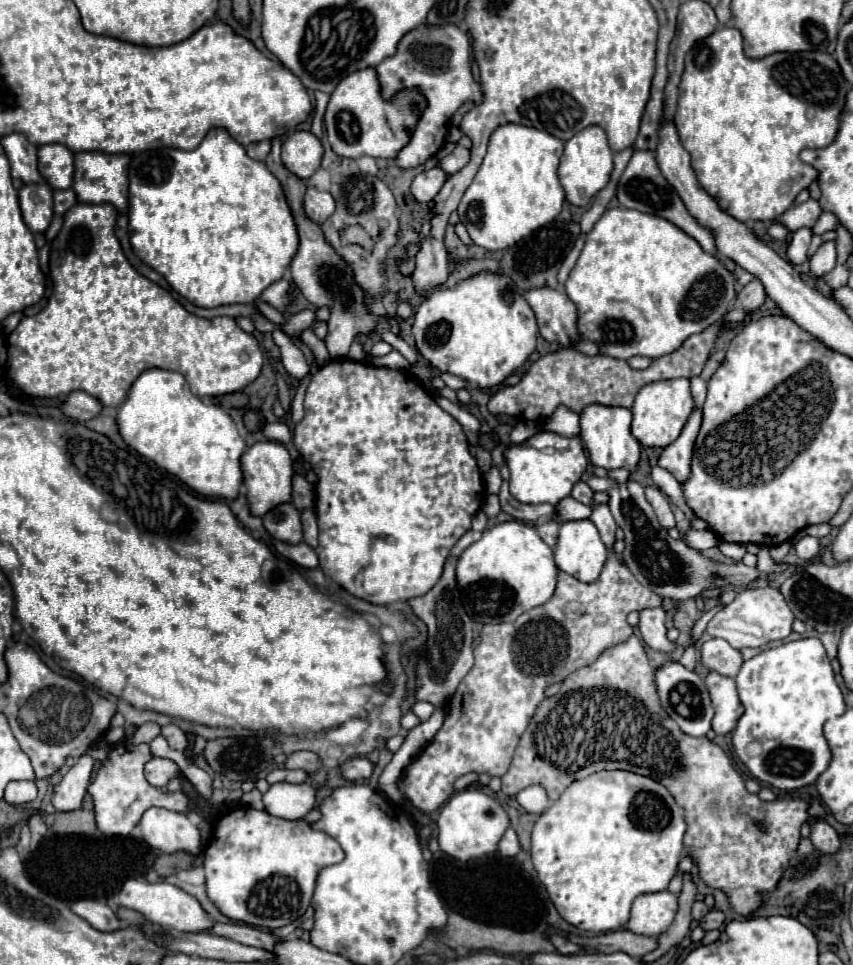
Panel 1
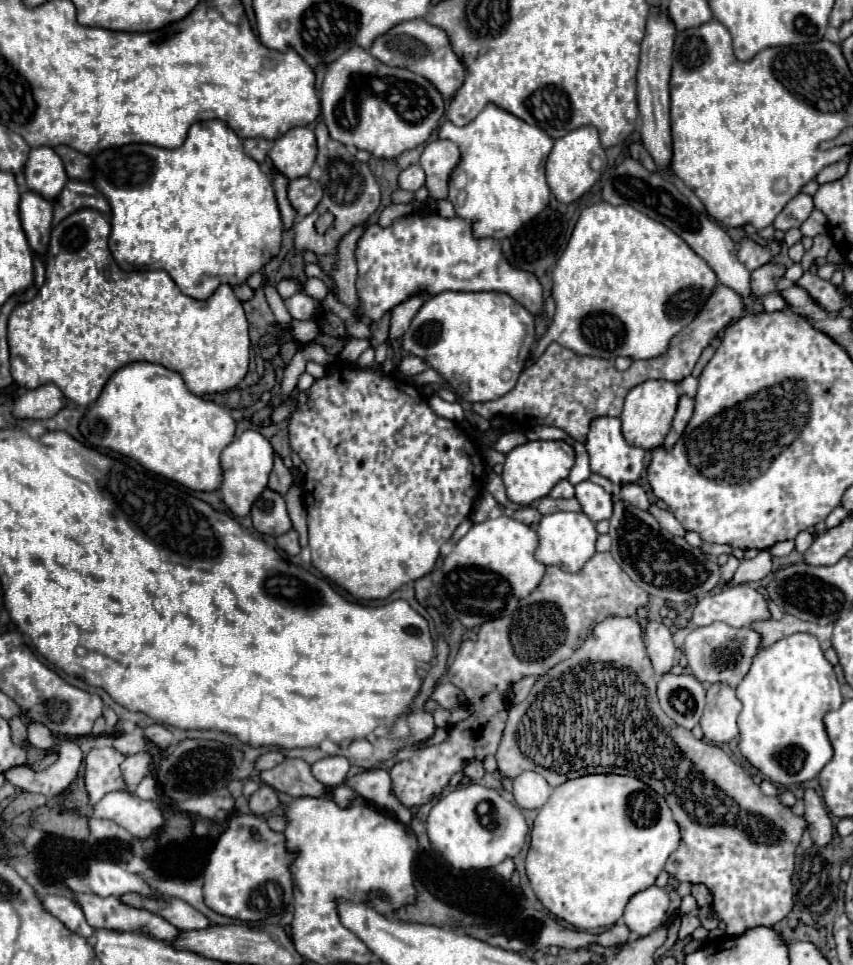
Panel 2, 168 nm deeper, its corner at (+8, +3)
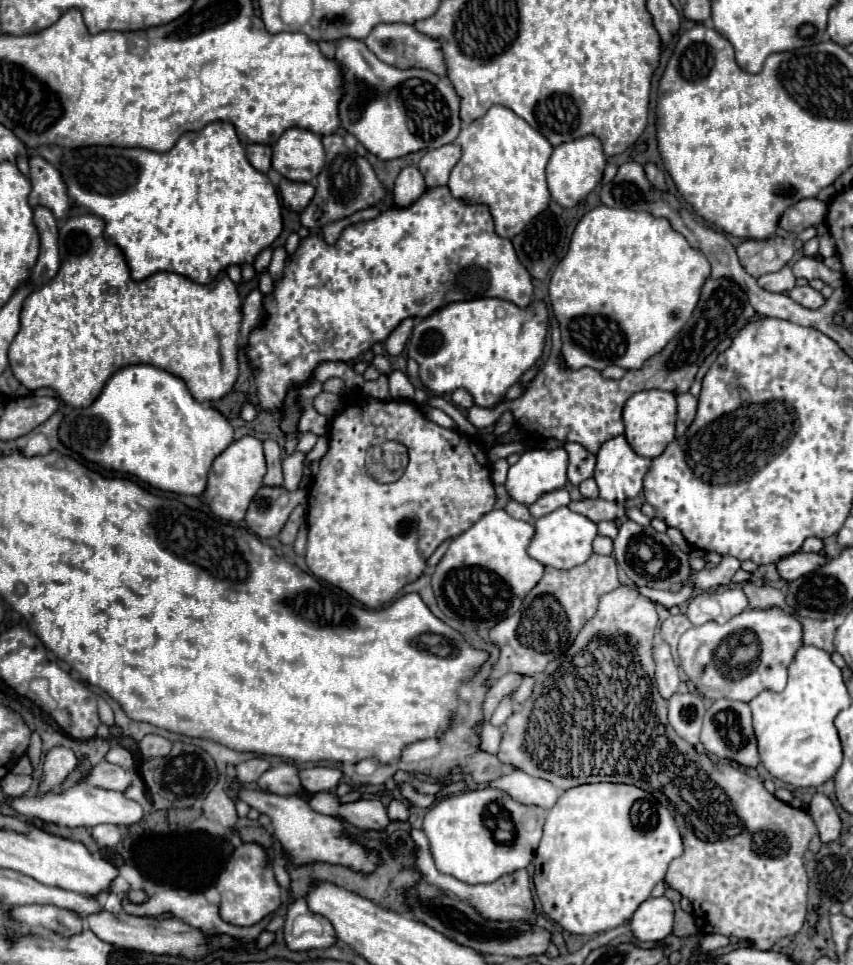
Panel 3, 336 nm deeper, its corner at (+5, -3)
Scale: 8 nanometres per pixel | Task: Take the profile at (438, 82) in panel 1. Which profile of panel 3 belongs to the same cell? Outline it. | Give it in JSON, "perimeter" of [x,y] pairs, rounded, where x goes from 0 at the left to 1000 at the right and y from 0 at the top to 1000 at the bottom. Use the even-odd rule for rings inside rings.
{"perimeter":[[[443,24],[434,36],[427,40],[429,49],[450,65],[455,67],[462,67],[467,72],[483,72],[483,69],[490,69],[490,72],[504,72],[513,78],[521,78],[521,59],[518,59],[518,51],[513,47],[513,42],[490,34],[483,26],[476,26],[476,24],[462,24],[462,26],[455,26],[455,24]]]}

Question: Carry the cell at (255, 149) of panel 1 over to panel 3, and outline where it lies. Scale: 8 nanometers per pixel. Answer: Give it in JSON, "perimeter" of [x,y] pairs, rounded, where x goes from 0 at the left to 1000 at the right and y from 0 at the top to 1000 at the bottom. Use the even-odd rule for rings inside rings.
{"perimeter":[[[288,150],[288,161],[291,167],[307,179],[312,179],[317,175],[317,150]]]}

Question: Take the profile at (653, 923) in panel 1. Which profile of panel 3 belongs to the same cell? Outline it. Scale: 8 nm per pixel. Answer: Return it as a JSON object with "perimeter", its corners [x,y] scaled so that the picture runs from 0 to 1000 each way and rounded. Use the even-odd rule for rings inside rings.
{"perimeter":[[[781,930],[757,932],[739,952],[739,963],[750,975],[776,975],[788,967],[790,938]]]}

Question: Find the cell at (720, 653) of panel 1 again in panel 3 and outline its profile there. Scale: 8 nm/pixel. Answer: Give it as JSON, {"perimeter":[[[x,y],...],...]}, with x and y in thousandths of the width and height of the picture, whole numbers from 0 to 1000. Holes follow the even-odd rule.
{"perimeter":[[[914,629],[875,631],[858,639],[853,646],[842,648],[830,644],[828,648],[809,650],[795,666],[797,691],[804,702],[816,710],[818,718],[828,724],[860,724],[879,726],[891,716],[917,716],[921,712],[924,689],[931,685],[931,677],[940,670],[940,646],[933,637],[917,633]]]}

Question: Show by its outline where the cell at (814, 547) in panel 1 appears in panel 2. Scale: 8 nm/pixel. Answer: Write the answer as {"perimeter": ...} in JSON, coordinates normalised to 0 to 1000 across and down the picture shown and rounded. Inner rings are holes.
{"perimeter":[[[939,550],[934,556],[932,556],[932,571],[937,573],[944,573],[946,567],[951,567],[953,563],[953,554],[948,550]]]}

